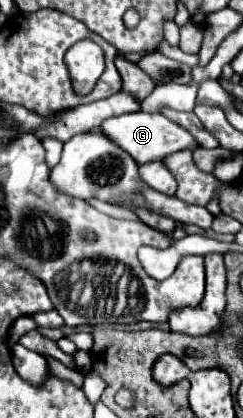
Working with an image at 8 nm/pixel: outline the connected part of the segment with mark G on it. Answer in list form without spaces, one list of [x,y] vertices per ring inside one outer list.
[[[126,113],[126,115],[118,115],[112,119],[106,119],[102,123],[102,131],[124,151],[128,151],[136,163],[144,165],[148,161],[162,161],[166,159],[170,153],[182,151],[182,149],[196,149],[198,143],[196,139],[178,123],[170,121],[168,117],[164,117],[162,113]]]

